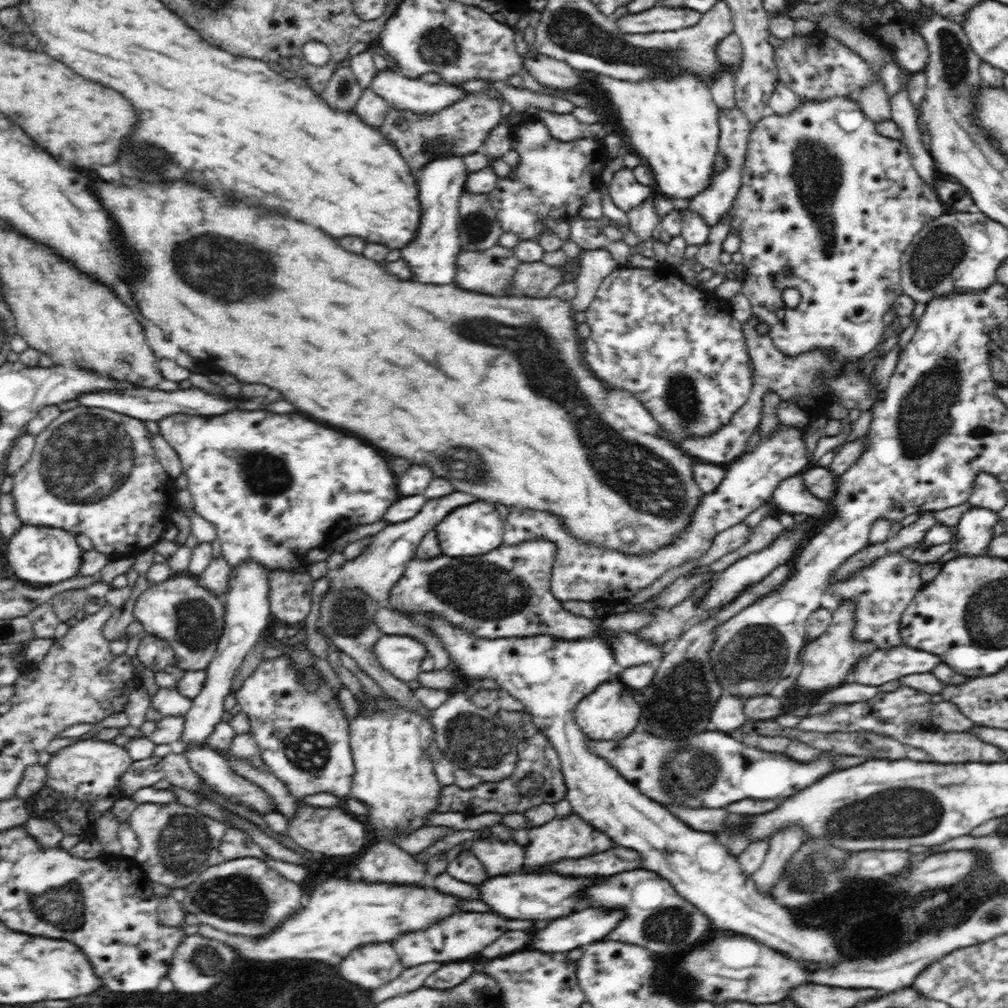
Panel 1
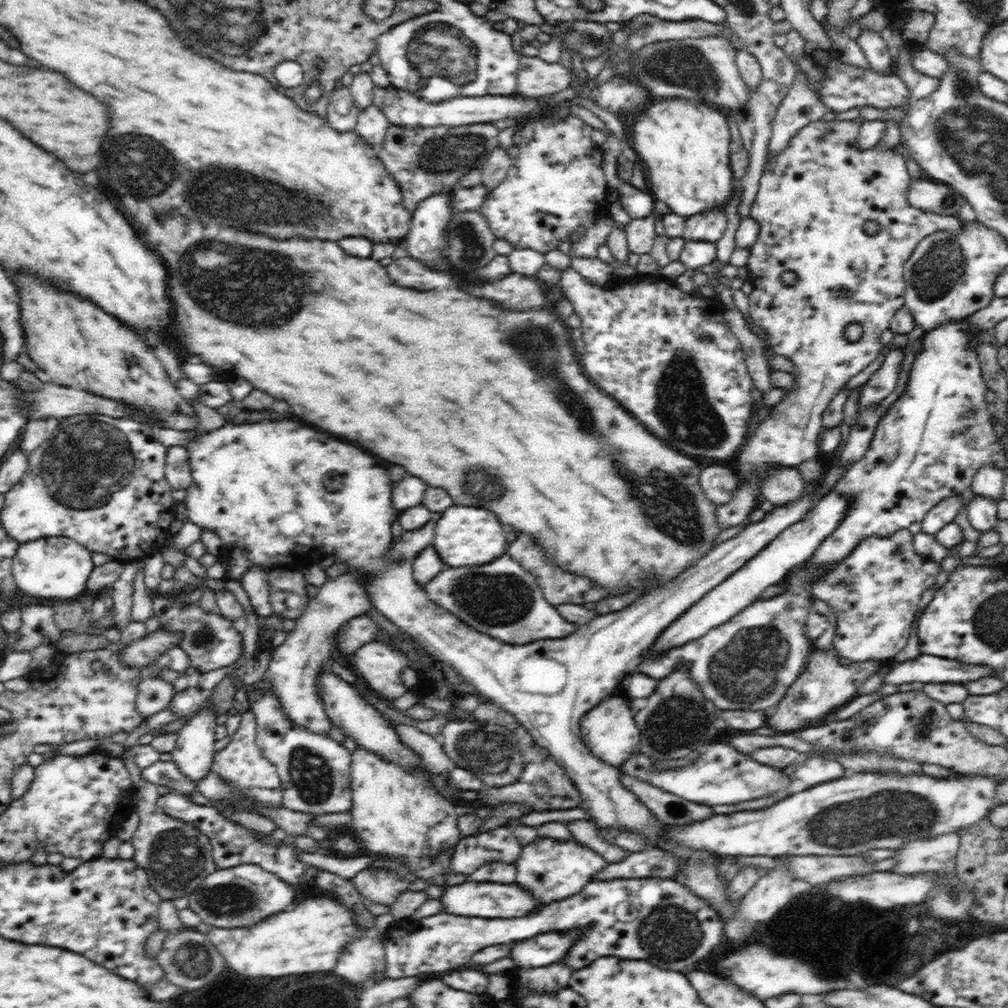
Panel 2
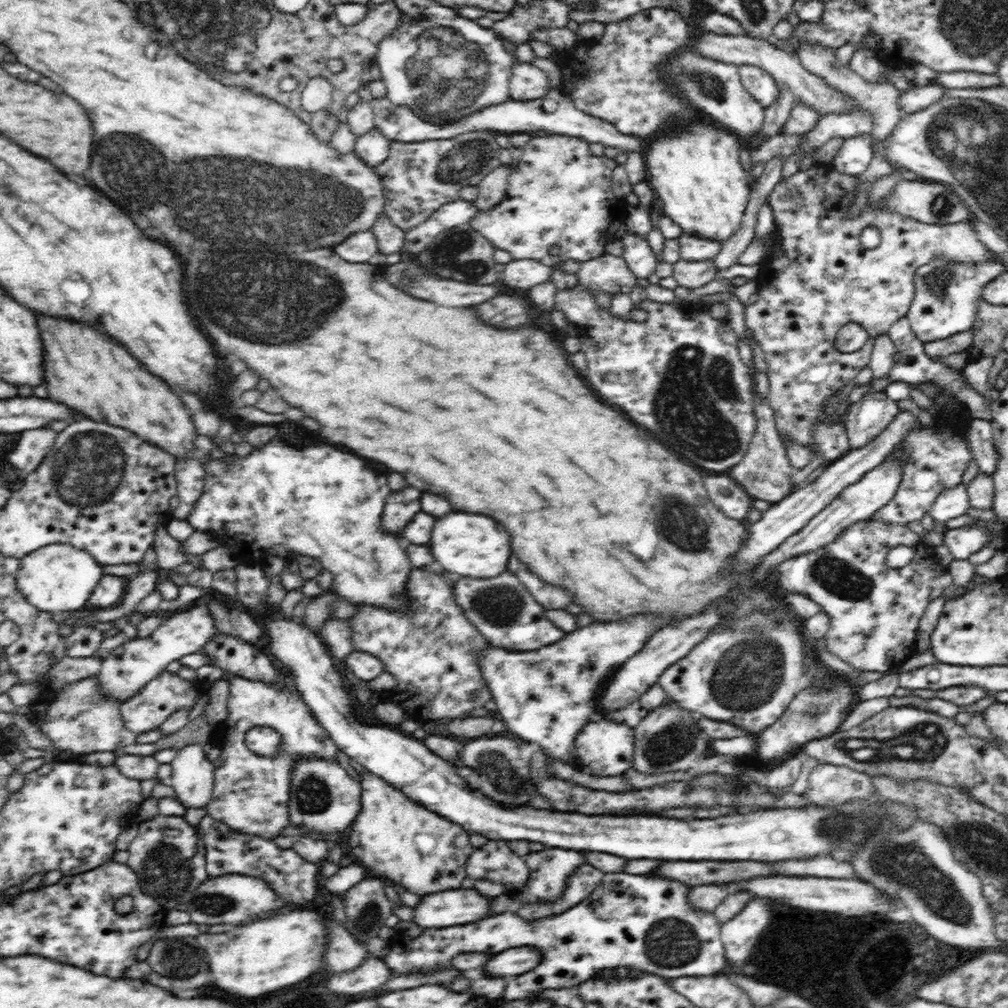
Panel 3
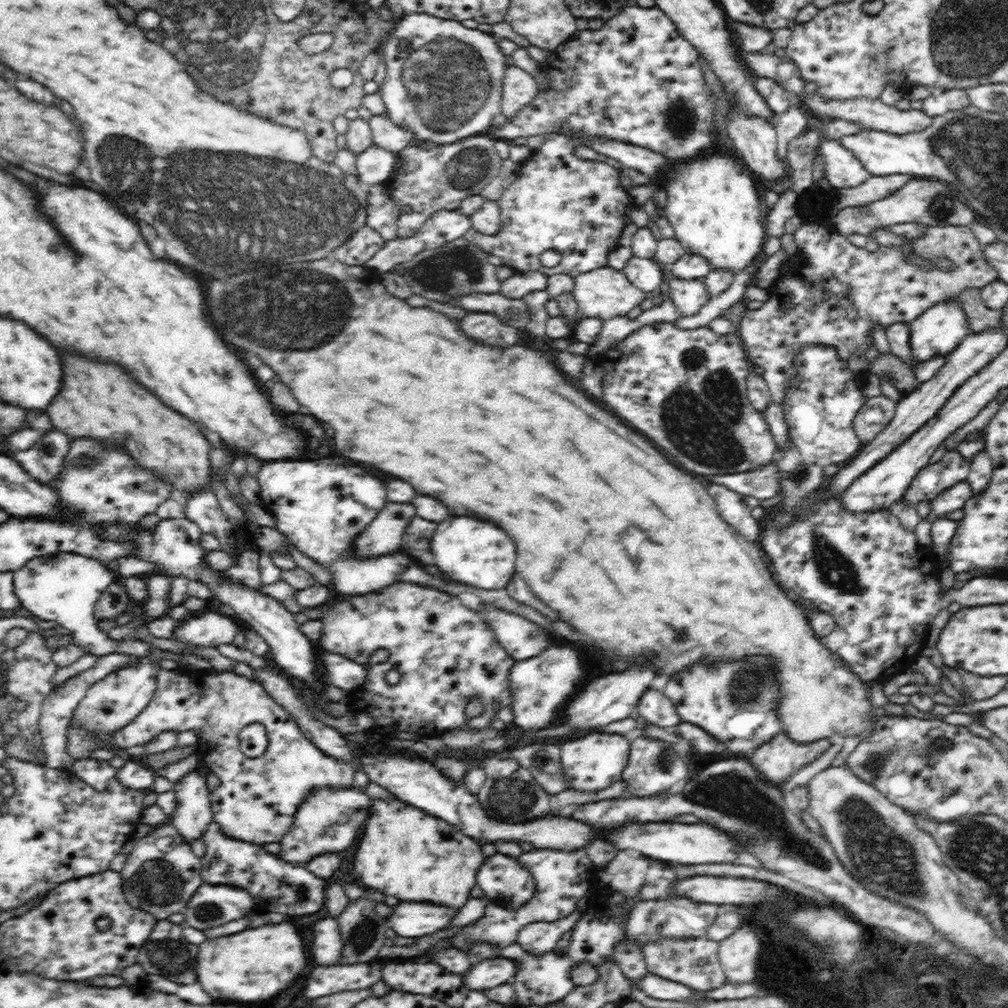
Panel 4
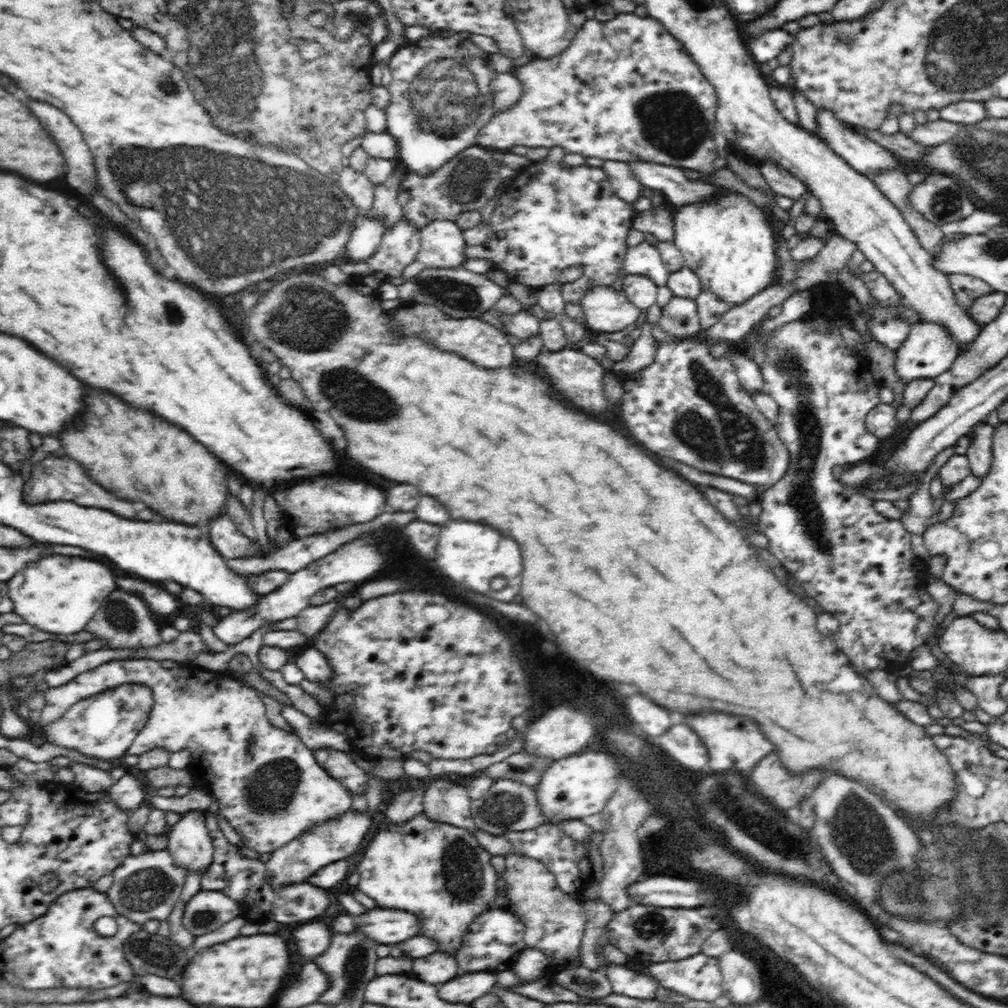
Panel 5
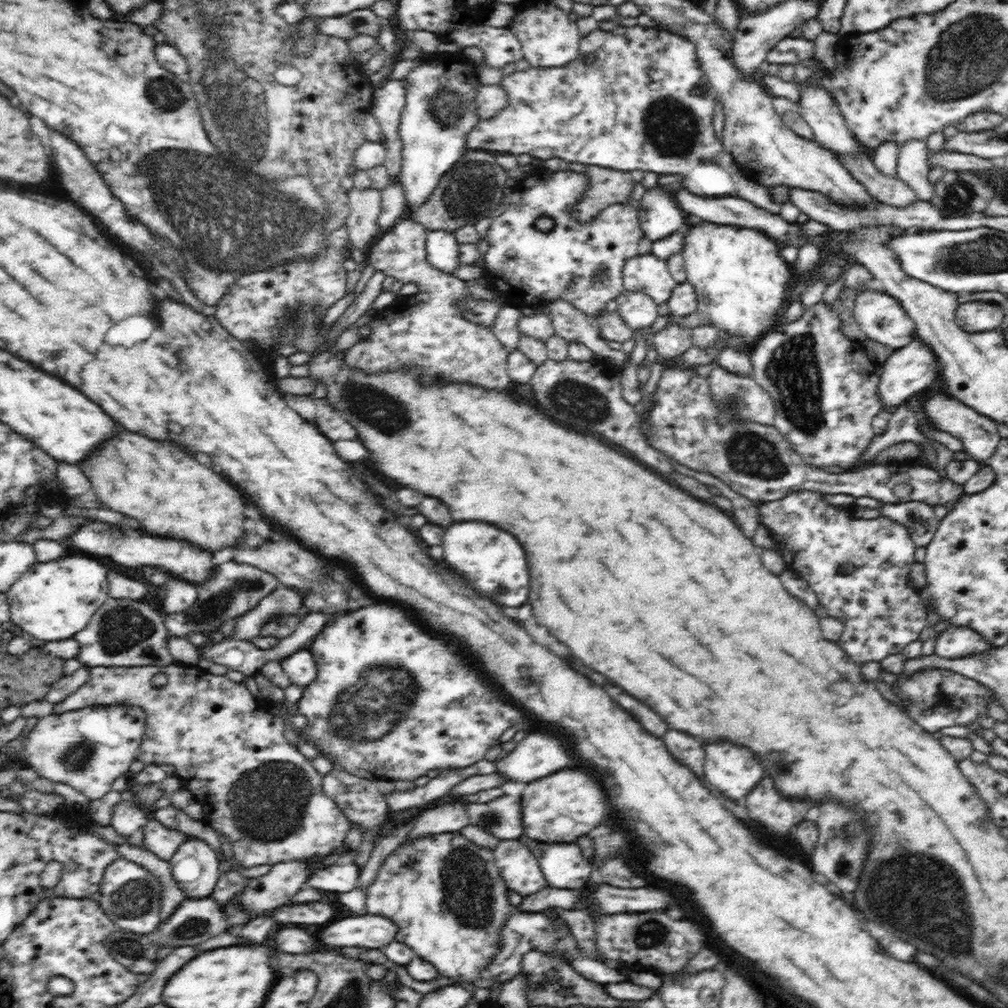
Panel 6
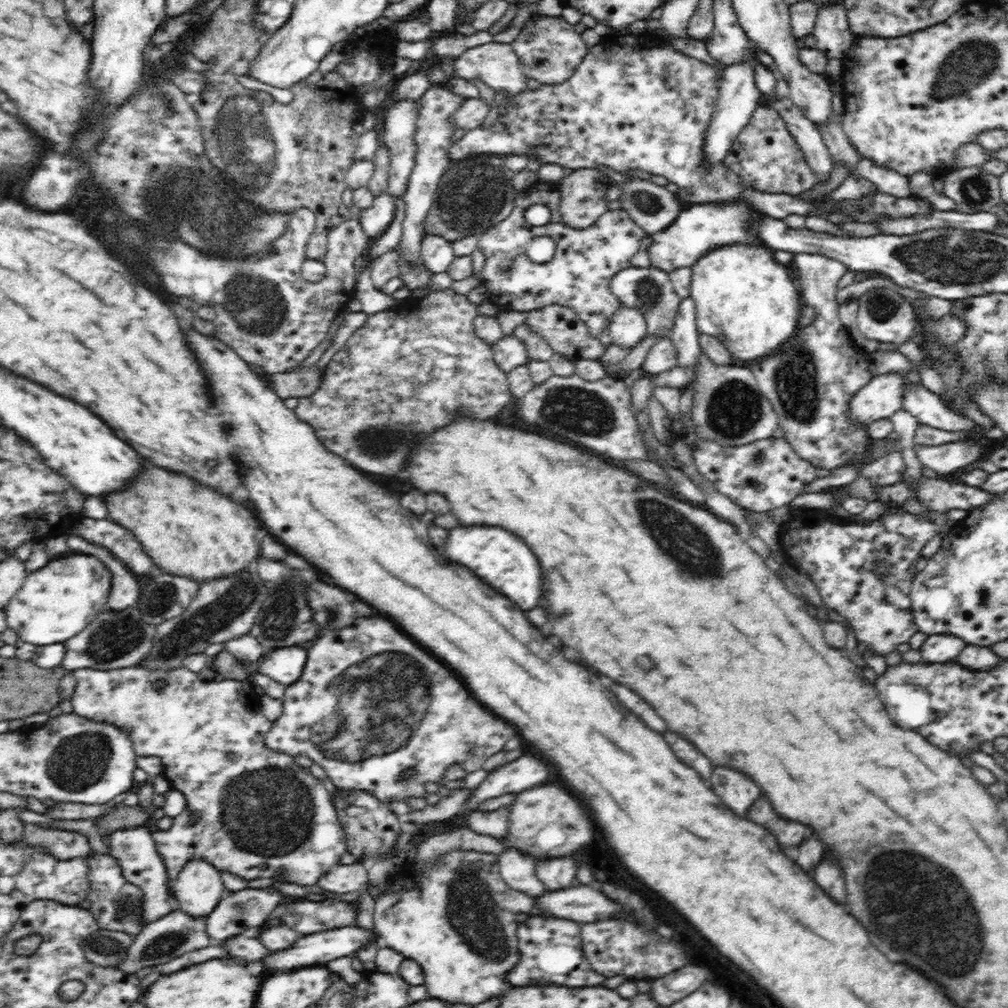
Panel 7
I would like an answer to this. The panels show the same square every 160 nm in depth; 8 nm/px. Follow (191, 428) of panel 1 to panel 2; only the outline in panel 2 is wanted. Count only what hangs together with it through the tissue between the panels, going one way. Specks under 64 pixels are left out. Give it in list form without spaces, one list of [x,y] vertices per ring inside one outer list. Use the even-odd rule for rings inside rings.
[[[229,420],[219,429],[199,434],[195,441],[186,446],[193,479],[192,487],[187,490],[186,499],[183,501],[186,504],[186,519],[203,530],[215,532],[222,540],[223,546],[230,548],[226,558],[229,562],[229,571],[226,574],[228,580],[233,583],[240,580],[244,572],[254,565],[269,571],[269,566],[286,564],[294,554],[312,554],[312,550],[333,556],[335,562],[345,562],[347,570],[357,570],[365,574],[367,576],[365,591],[372,606],[396,624],[403,634],[412,636],[418,641],[428,654],[454,667],[464,680],[477,688],[483,699],[493,701],[500,709],[510,712],[517,718],[518,723],[531,734],[540,749],[548,751],[557,765],[563,768],[566,779],[572,779],[574,785],[578,787],[582,799],[580,808],[589,812],[591,818],[594,818],[600,826],[642,832],[662,850],[668,850],[674,856],[682,858],[686,866],[676,881],[690,886],[696,892],[696,896],[704,899],[718,913],[723,922],[735,915],[741,900],[733,902],[727,898],[729,883],[718,876],[719,872],[714,868],[718,866],[716,862],[718,858],[712,854],[698,854],[680,846],[664,844],[662,840],[664,824],[660,824],[652,816],[652,812],[633,792],[624,788],[620,768],[610,766],[594,757],[583,743],[580,737],[580,718],[594,706],[598,706],[602,700],[610,697],[616,686],[624,683],[626,676],[631,672],[630,668],[639,661],[640,654],[651,648],[667,626],[681,618],[682,614],[712,588],[716,588],[720,582],[724,582],[740,570],[746,562],[754,559],[754,556],[764,550],[786,528],[801,522],[820,499],[824,499],[834,491],[837,482],[842,479],[850,465],[830,466],[829,470],[824,472],[820,484],[813,489],[809,488],[802,498],[786,506],[775,506],[774,510],[769,514],[766,513],[760,522],[748,523],[734,538],[718,544],[708,554],[702,556],[692,568],[680,572],[676,578],[668,580],[662,586],[651,588],[648,593],[637,597],[623,610],[598,615],[560,639],[536,640],[534,644],[518,646],[518,644],[504,644],[493,636],[478,632],[450,612],[442,610],[442,607],[438,608],[434,602],[430,602],[426,591],[414,580],[412,562],[386,559],[393,542],[392,524],[397,520],[398,514],[392,507],[393,486],[388,480],[388,472],[380,468],[370,454],[364,454],[362,450],[350,444],[336,442],[292,420],[280,422],[266,420],[258,424],[240,423],[240,426],[234,425],[232,420]]]

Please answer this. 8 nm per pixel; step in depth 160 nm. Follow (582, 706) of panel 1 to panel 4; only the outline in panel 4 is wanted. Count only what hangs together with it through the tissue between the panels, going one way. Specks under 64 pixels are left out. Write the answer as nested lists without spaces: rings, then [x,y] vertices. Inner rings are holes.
[[[590,734],[586,738],[566,741],[560,747],[566,789],[598,792],[621,780],[622,771],[629,760],[631,746],[624,736],[618,734]]]

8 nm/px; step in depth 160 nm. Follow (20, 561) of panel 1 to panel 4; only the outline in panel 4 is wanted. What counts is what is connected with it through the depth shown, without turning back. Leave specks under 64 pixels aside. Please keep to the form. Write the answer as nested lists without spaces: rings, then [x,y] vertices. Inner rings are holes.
[[[54,554],[34,558],[26,563],[20,570],[13,572],[13,587],[19,603],[34,617],[43,621],[54,621],[60,627],[70,631],[74,644],[82,646],[84,654],[104,656],[112,653],[122,653],[134,657],[148,657],[151,643],[133,640],[125,637],[118,642],[108,637],[107,633],[98,627],[95,618],[95,604],[114,582],[114,571],[111,571],[98,559],[80,556],[80,554]]]

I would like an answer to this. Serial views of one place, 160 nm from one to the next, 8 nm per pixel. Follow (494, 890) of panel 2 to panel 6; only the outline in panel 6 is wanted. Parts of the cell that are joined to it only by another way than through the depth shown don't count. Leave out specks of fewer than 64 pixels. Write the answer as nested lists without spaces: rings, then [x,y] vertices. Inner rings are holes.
[[[364,914],[356,918],[342,918],[318,934],[322,948],[346,948],[356,946],[365,951],[382,948],[395,940],[397,926],[389,918]]]

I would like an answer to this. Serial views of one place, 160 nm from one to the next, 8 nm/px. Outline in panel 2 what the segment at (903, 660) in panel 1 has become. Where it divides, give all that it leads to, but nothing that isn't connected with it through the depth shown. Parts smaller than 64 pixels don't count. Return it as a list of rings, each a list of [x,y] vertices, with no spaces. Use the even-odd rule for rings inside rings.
[[[921,654],[915,659],[900,663],[897,667],[888,664],[888,674],[884,684],[944,684],[952,682],[964,685],[980,678],[994,678],[996,671],[990,666],[966,664],[957,660],[948,660],[930,654]]]

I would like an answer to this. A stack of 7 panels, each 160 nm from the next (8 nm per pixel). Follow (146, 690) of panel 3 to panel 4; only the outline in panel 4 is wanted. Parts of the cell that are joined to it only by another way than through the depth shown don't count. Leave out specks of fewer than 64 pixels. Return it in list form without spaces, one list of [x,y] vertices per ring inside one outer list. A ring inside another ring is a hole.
[[[160,669],[156,675],[156,690],[146,708],[130,724],[120,728],[113,737],[117,748],[130,748],[150,742],[160,732],[192,730],[197,735],[196,750],[200,761],[206,764],[209,772],[220,779],[220,785],[210,793],[213,820],[232,838],[264,844],[280,842],[290,830],[300,804],[318,788],[340,788],[351,786],[354,768],[347,762],[326,756],[316,748],[296,724],[296,720],[286,712],[265,690],[260,682],[253,682],[246,676],[233,672],[224,672],[216,676],[204,676],[198,682],[192,682],[192,676],[178,674],[173,670]],[[260,723],[265,726],[268,744],[266,750],[257,758],[247,758],[238,745],[239,732],[249,724]]]

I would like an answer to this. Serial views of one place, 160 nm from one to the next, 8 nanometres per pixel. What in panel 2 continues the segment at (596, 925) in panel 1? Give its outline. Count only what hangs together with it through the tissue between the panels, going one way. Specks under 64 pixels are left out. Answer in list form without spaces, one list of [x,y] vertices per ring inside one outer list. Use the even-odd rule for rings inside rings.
[[[579,930],[570,932],[546,932],[518,942],[510,951],[518,969],[546,967],[562,962],[570,947],[581,937]]]

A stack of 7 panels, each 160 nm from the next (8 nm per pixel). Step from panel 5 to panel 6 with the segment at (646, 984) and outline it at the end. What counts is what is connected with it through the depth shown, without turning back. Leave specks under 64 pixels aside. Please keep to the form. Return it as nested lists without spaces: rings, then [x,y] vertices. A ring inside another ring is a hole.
[[[515,910],[510,914],[510,918],[504,922],[502,930],[500,930],[500,946],[496,952],[491,966],[483,971],[486,979],[493,977],[499,983],[508,983],[512,981],[521,972],[521,966],[526,952],[530,950],[541,950],[546,954],[558,954],[558,957],[568,959],[574,964],[574,971],[598,985],[620,984],[628,982],[626,976],[623,976],[618,968],[609,967],[606,962],[587,958],[586,954],[582,953],[580,945],[576,942],[574,936],[569,930],[569,926],[564,922],[552,920],[542,912],[524,912]]]

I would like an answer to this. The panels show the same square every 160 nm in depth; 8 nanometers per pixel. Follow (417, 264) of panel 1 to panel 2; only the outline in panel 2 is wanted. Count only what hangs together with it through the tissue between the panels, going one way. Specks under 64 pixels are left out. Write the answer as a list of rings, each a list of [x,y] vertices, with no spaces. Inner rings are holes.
[[[450,190],[422,200],[414,210],[409,231],[402,242],[408,256],[422,260],[436,270],[448,270],[448,264],[444,264],[444,249],[447,224],[454,214],[449,205],[452,195]]]

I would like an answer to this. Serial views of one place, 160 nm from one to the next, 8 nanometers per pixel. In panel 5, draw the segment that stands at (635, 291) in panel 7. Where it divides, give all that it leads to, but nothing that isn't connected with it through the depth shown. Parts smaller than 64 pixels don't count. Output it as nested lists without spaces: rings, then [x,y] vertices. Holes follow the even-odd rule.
[[[643,241],[635,247],[628,248],[623,260],[626,275],[642,275],[650,278],[656,286],[666,286],[671,276],[658,249],[653,244]]]

